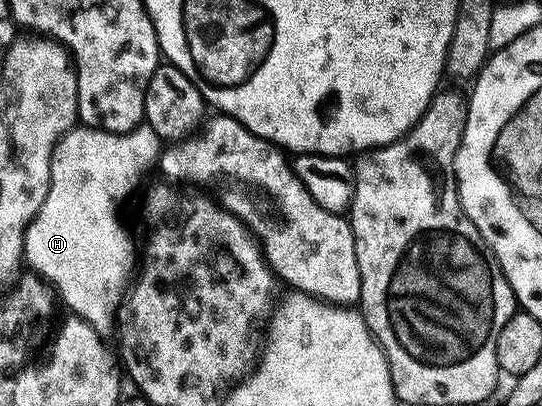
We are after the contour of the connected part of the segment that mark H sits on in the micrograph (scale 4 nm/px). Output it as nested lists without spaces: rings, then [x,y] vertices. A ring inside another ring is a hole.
[[[144,121],[125,133],[109,133],[96,127],[76,125],[59,138],[59,144],[51,155],[51,188],[45,197],[45,205],[41,205],[25,233],[25,263],[34,274],[51,284],[62,306],[64,303],[72,316],[82,318],[94,331],[107,333],[110,327],[112,330],[116,326],[121,300],[137,267],[137,247],[135,251],[130,233],[119,220],[119,202],[138,189],[143,171],[150,167],[152,170],[160,154],[159,135]]]

